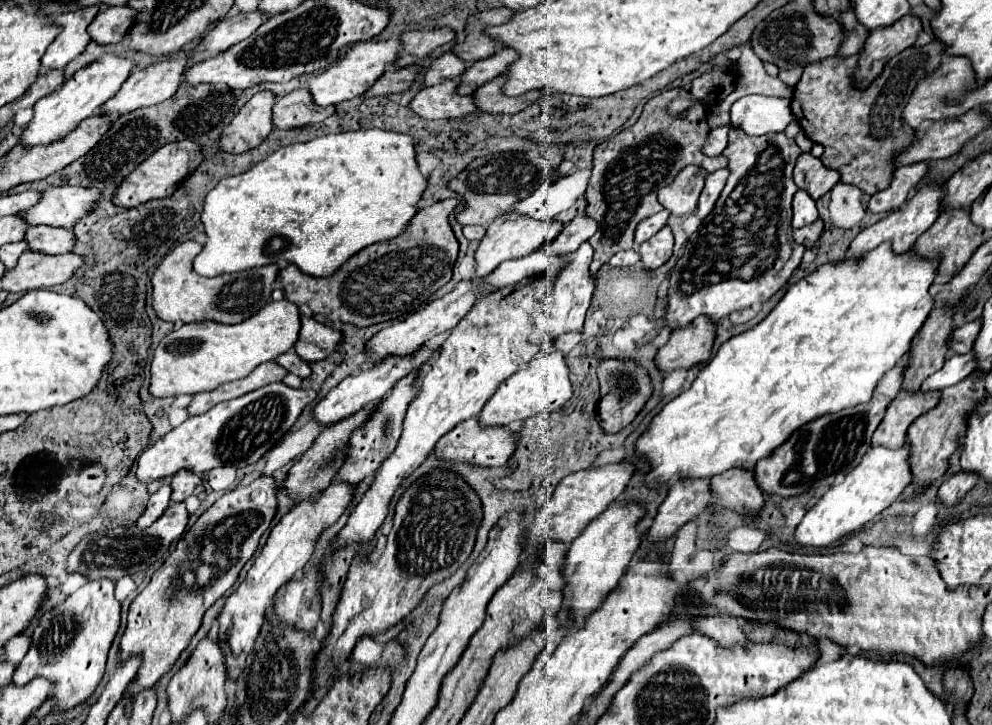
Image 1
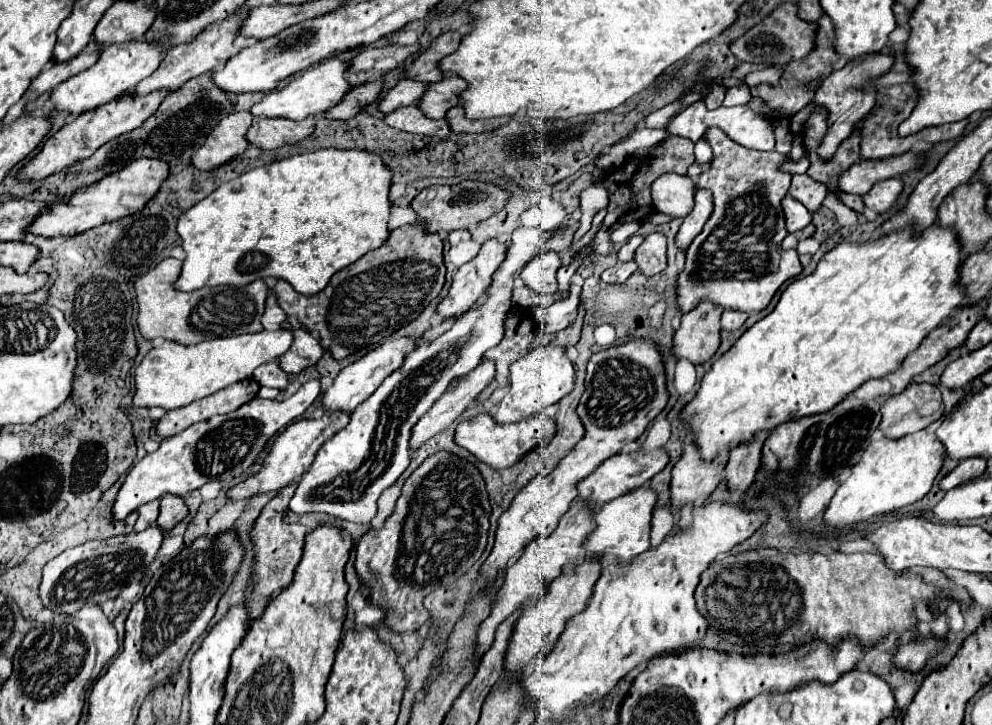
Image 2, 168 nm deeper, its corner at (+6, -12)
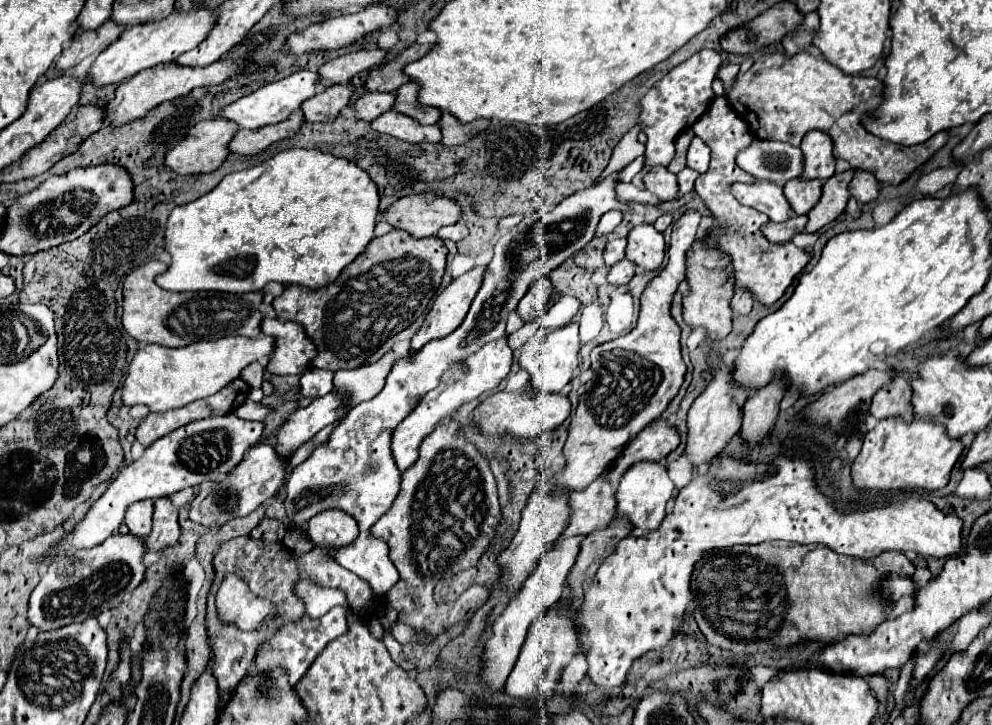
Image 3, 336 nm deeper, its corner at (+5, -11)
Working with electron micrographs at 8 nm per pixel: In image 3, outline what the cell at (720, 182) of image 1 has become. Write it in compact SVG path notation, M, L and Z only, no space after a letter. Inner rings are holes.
M686 209L672 225L672 239L668 249L668 265L660 271L642 293L642 309L636 329L630 333L602 343L592 349L594 377L584 385L576 413L570 421L568 441L564 445L566 467L554 483L556 495L582 491L596 477L600 477L624 451L624 447L676 397L686 365L680 357L680 327L670 317L670 301L678 283L686 277L686 253L698 237L700 211Z

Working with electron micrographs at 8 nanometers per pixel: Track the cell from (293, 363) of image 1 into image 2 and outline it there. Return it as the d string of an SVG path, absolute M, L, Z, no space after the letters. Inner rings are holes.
M265 362L265 364L257 366L255 372L253 372L253 378L261 386L269 386L269 388L283 390L287 386L287 374L279 368L277 362Z

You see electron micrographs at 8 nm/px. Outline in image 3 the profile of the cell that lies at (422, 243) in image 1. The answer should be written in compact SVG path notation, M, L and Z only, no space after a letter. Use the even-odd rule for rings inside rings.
M392 229L390 233L372 239L368 249L356 257L340 277L324 287L324 289L306 289L298 285L288 285L280 297L274 299L274 311L284 321L296 321L306 329L306 335L314 341L318 355L312 361L314 367L322 367L328 371L338 369L354 369L364 363L366 357L370 357L386 339L396 335L398 331L412 325L426 309L428 301L436 295L436 289L440 287L444 267L446 267L446 247L440 237L424 237L414 239L402 229Z

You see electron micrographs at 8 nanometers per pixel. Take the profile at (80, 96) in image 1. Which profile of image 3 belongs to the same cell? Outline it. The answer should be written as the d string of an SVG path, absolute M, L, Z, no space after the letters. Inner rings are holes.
M192 9L190 13L172 13L160 23L146 23L146 25L134 25L126 29L118 41L114 41L106 51L102 51L92 67L88 69L88 79L94 87L106 87L110 83L122 83L124 79L134 77L142 69L150 69L162 63L176 61L176 57L188 49L194 49L204 37L208 35L208 29L212 29L216 21L216 9Z

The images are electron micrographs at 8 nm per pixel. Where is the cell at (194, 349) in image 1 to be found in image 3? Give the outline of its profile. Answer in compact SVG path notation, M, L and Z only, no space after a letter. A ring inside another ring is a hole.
M240 335L222 337L222 339L216 339L216 341L198 341L198 343L180 347L180 349L162 347L162 345L144 345L136 353L136 357L132 359L132 363L128 367L128 375L126 375L124 389L122 389L122 403L128 405L128 407L142 403L142 405L148 405L152 411L170 411L170 409L184 407L184 405L188 405L196 399L204 399L204 397L218 393L222 387L226 387L228 383L238 379L244 367L248 367L250 363L254 363L262 357L270 357L274 347L276 347L276 343L268 335L260 335L256 339L240 337Z

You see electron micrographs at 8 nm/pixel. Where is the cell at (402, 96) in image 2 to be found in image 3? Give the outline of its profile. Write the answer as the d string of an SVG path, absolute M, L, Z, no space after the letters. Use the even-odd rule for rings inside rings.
M366 93L356 103L356 117L364 121L374 121L380 113L386 113L392 109L396 101L396 93Z

